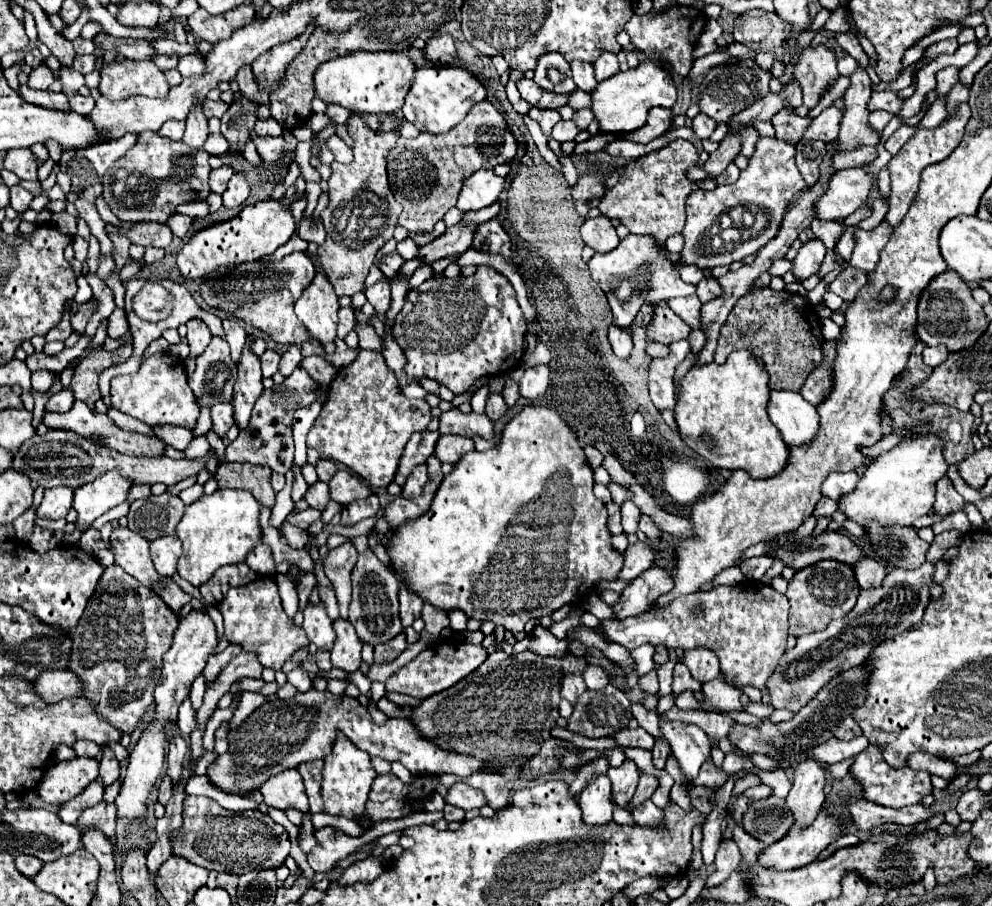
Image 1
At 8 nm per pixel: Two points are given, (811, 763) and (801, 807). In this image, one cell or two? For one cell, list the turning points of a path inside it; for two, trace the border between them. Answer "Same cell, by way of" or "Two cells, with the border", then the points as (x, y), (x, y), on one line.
Same cell, by way of (807, 785)

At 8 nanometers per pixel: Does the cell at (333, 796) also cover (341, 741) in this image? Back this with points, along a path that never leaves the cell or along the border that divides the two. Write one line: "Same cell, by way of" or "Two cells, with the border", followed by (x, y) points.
Same cell, by way of (328, 787)

